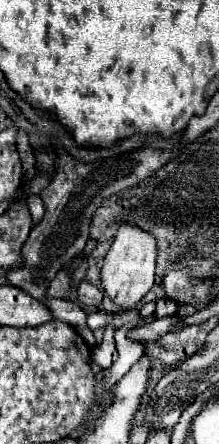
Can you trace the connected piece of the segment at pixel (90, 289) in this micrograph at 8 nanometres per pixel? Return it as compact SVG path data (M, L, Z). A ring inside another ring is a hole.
M83 281L83 283L79 285L77 293L79 293L79 301L81 301L83 305L97 305L97 307L103 305L103 293L101 293L95 285L91 285L91 283L87 283L87 281Z

